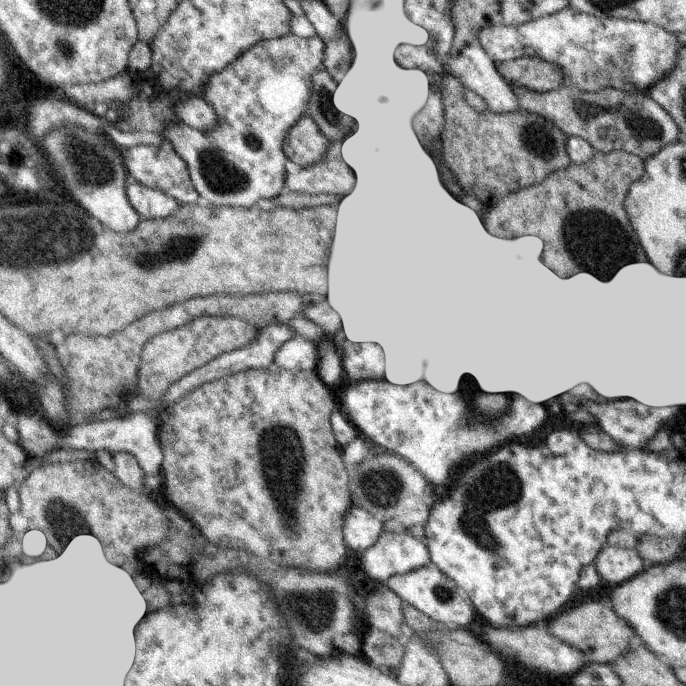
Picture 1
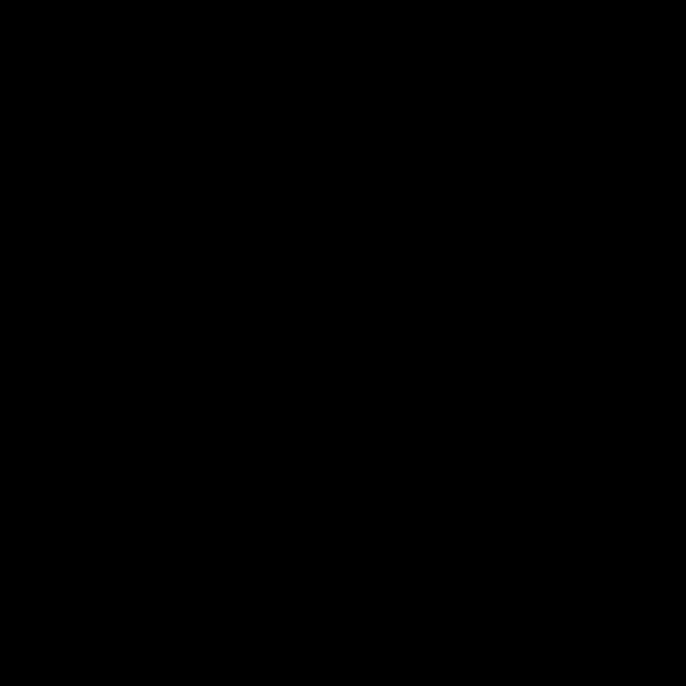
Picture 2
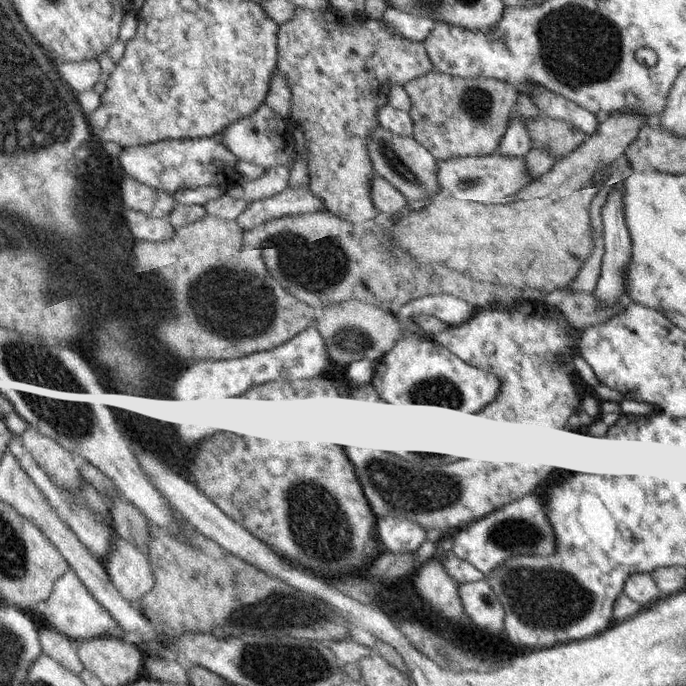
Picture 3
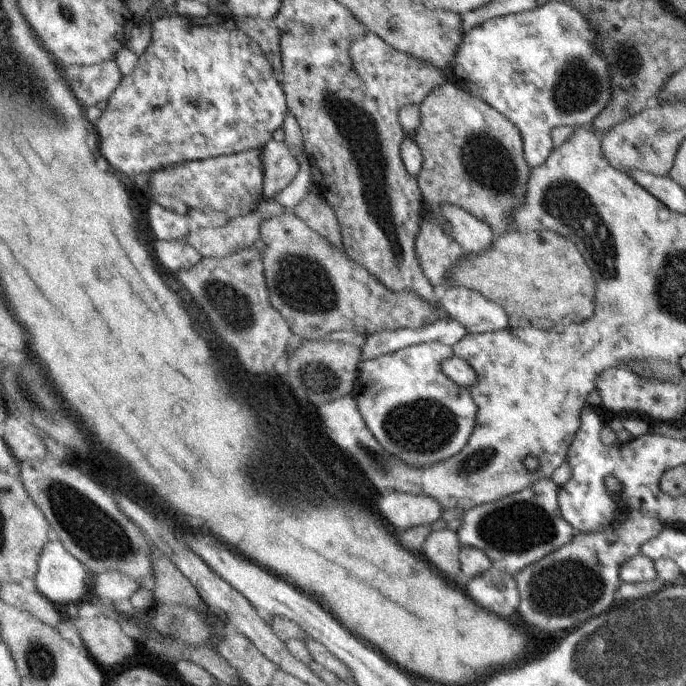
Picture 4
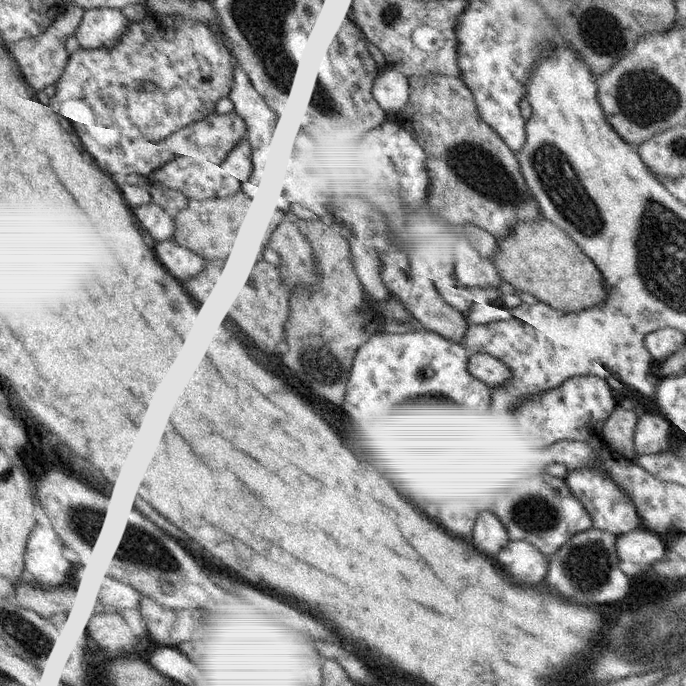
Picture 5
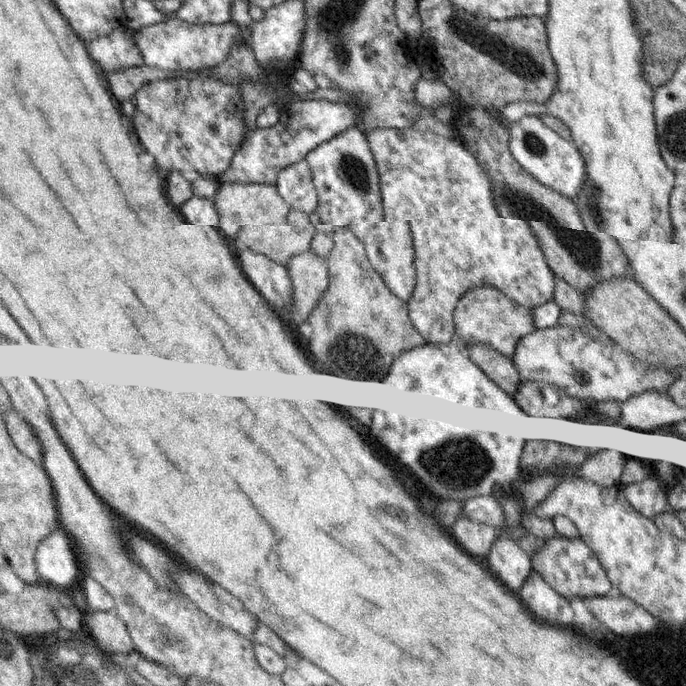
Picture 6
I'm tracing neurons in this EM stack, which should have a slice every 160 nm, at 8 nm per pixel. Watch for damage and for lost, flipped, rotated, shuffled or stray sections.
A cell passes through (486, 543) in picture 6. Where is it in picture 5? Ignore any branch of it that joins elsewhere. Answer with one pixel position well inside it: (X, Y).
(457, 515)

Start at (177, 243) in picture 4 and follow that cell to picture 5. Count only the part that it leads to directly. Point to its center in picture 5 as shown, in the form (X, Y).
(183, 263)

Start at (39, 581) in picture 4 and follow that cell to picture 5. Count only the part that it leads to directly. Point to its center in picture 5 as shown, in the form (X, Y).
(50, 564)

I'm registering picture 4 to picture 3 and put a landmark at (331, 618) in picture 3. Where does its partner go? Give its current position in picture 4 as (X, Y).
(322, 611)

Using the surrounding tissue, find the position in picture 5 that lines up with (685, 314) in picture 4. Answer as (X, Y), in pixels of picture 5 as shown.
(666, 285)

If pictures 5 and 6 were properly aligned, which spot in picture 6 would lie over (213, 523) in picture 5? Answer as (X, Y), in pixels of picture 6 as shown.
(222, 545)

